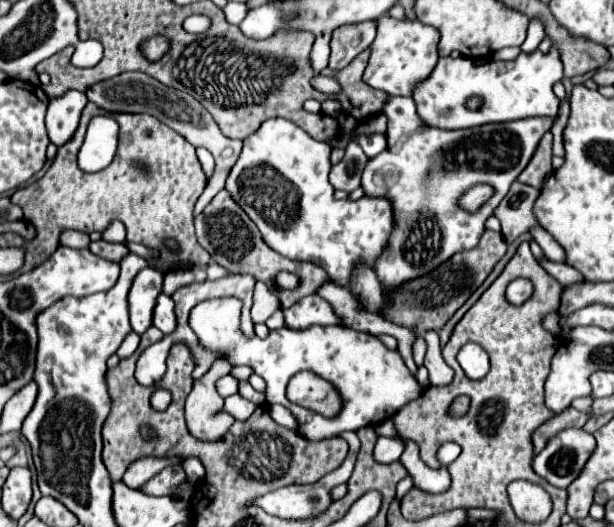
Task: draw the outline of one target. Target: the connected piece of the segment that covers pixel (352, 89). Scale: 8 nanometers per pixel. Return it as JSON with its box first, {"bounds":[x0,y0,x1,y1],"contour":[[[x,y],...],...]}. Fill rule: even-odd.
{"bounds":[322,49,390,121],"contour":[[[370,49],[362,51],[354,61],[340,71],[332,71],[332,69],[322,71],[336,77],[338,81],[344,81],[344,91],[338,95],[338,101],[342,105],[342,111],[352,115],[356,121],[366,121],[368,117],[382,113],[384,103],[390,97],[384,91],[370,89],[370,85],[362,81],[362,73],[368,65],[368,57],[370,57]]]}

